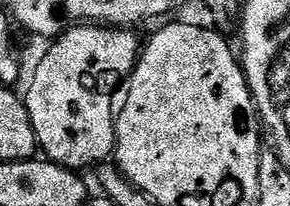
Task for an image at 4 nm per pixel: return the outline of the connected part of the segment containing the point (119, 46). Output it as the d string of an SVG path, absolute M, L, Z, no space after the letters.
M81 25L78 27L69 27L62 35L56 36L52 47L40 59L40 64L36 67L36 72L32 75L32 84L28 87L28 95L26 94L26 102L28 105L28 112L30 113L30 121L34 125L34 133L36 134L36 142L39 150L43 152L47 158L51 159L53 163L69 167L72 171L83 172L84 167L89 169L95 168L97 165L103 164L105 161L113 158L116 149L116 116L117 112L114 110L114 103L112 107L112 94L116 91L116 86L123 84L125 80L132 74L132 70L136 68L136 61L140 58L142 50L142 39L136 36L137 32L132 29L113 29L103 25Z

